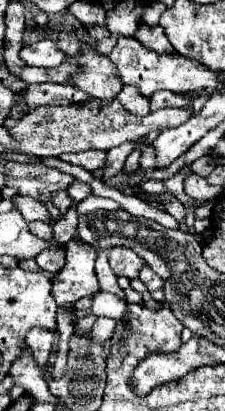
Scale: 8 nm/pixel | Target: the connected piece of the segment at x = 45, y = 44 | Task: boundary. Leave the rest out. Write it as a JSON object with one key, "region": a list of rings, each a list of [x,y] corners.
{"region":[[[50,38],[38,40],[34,44],[28,44],[22,48],[20,58],[26,62],[26,66],[42,66],[42,68],[52,68],[60,66],[66,58],[66,54],[58,48],[58,44]]]}

